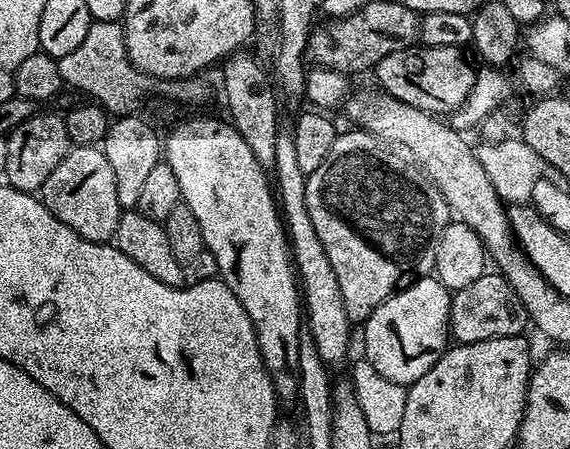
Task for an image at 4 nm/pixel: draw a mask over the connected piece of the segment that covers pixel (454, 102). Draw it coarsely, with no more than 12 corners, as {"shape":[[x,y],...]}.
{"shape":[[416,44],[373,67],[382,93],[429,114],[475,83],[457,46]]}

